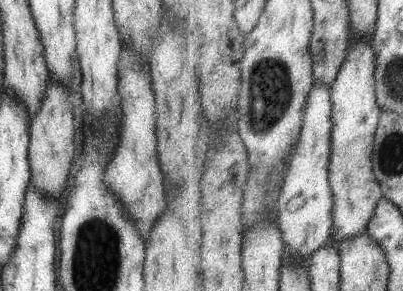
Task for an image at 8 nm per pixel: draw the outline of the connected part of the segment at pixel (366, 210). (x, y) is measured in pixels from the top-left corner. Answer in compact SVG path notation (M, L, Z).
M373 37L368 42L359 40L351 45L347 60L339 73L338 79L331 85L334 121L332 130L331 149L331 188L335 195L334 229L331 237L338 242L343 242L366 233L380 200L384 199L383 186L375 176L371 155L375 151L375 135L381 121L382 110L375 90L375 59L376 52L373 45Z

